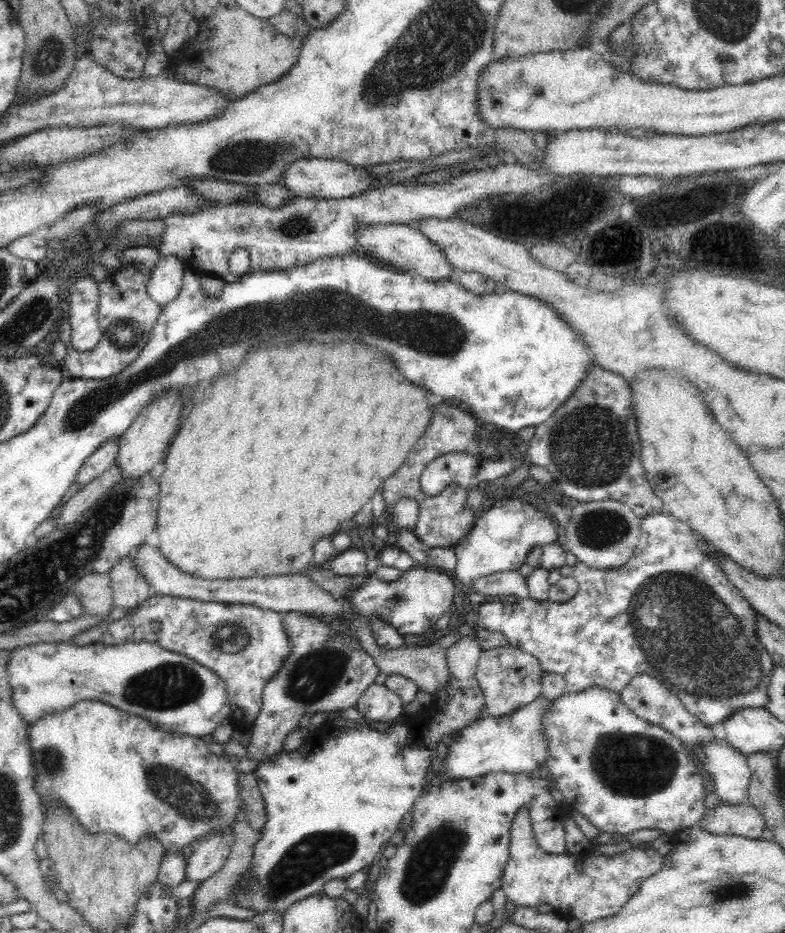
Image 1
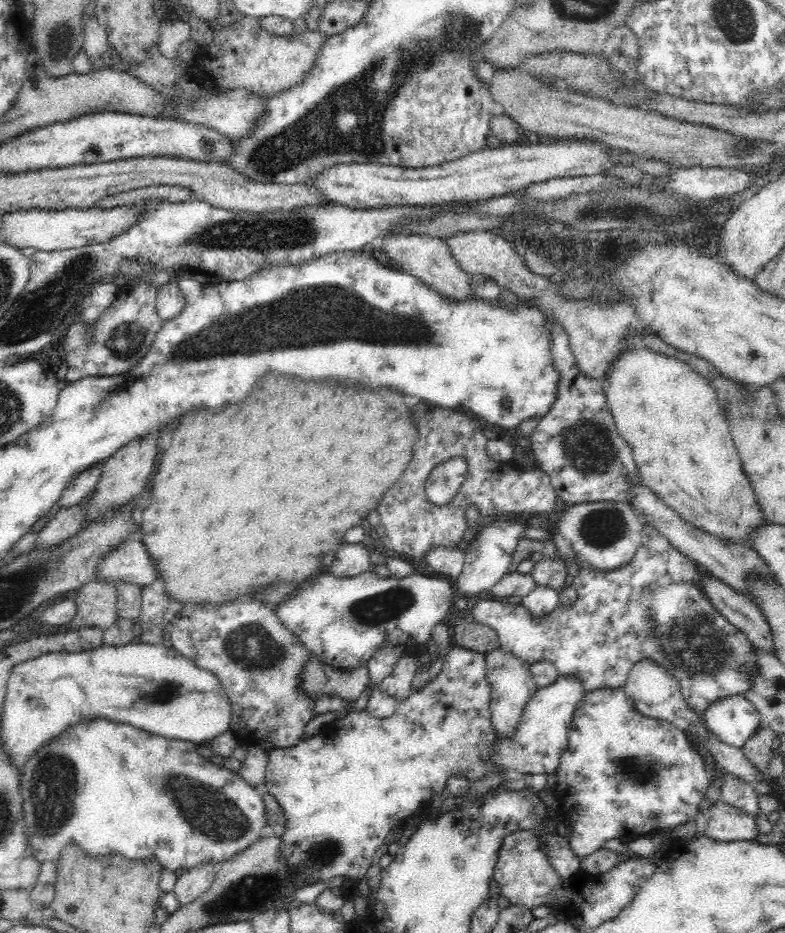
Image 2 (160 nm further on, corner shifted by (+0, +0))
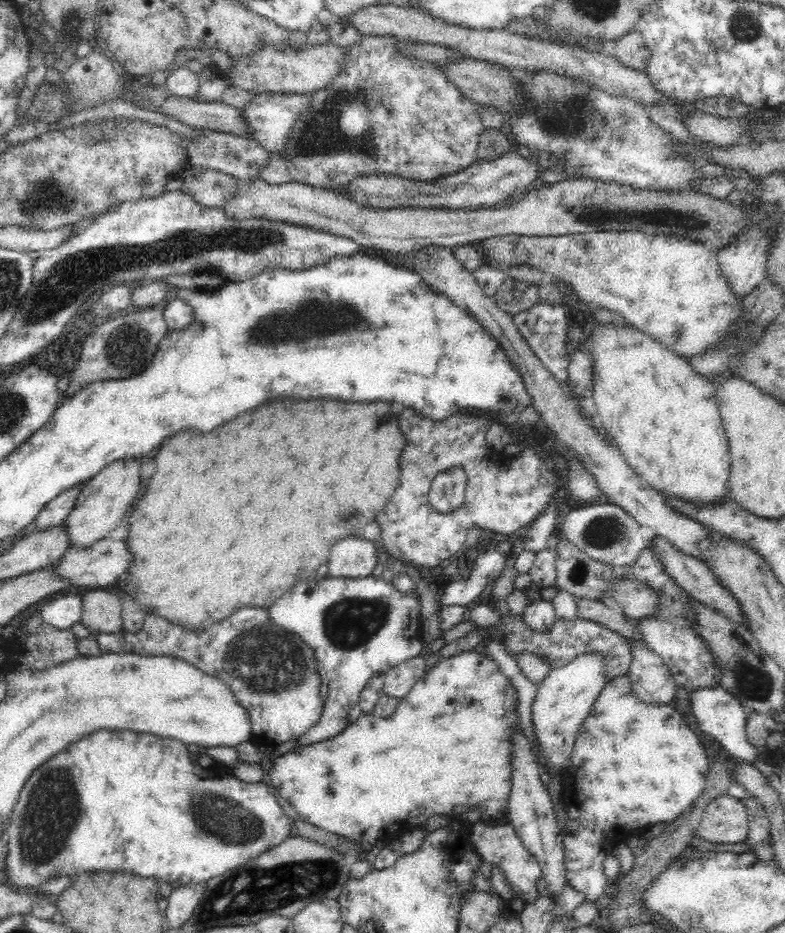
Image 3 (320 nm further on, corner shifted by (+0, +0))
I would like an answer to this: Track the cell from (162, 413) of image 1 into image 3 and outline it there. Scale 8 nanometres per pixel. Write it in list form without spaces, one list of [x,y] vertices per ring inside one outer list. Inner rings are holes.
[[[130,458],[111,462],[81,486],[73,509],[63,522],[70,546],[89,549],[95,542],[109,538],[109,532],[122,522],[128,506],[134,504],[138,498],[138,490],[141,487],[138,477],[140,464],[140,460]]]

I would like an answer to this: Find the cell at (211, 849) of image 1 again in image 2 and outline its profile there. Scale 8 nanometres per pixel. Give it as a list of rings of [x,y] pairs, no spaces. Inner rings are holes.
[[[208,863],[190,869],[177,878],[173,893],[178,900],[178,908],[189,905],[200,898],[214,882],[216,867]]]

